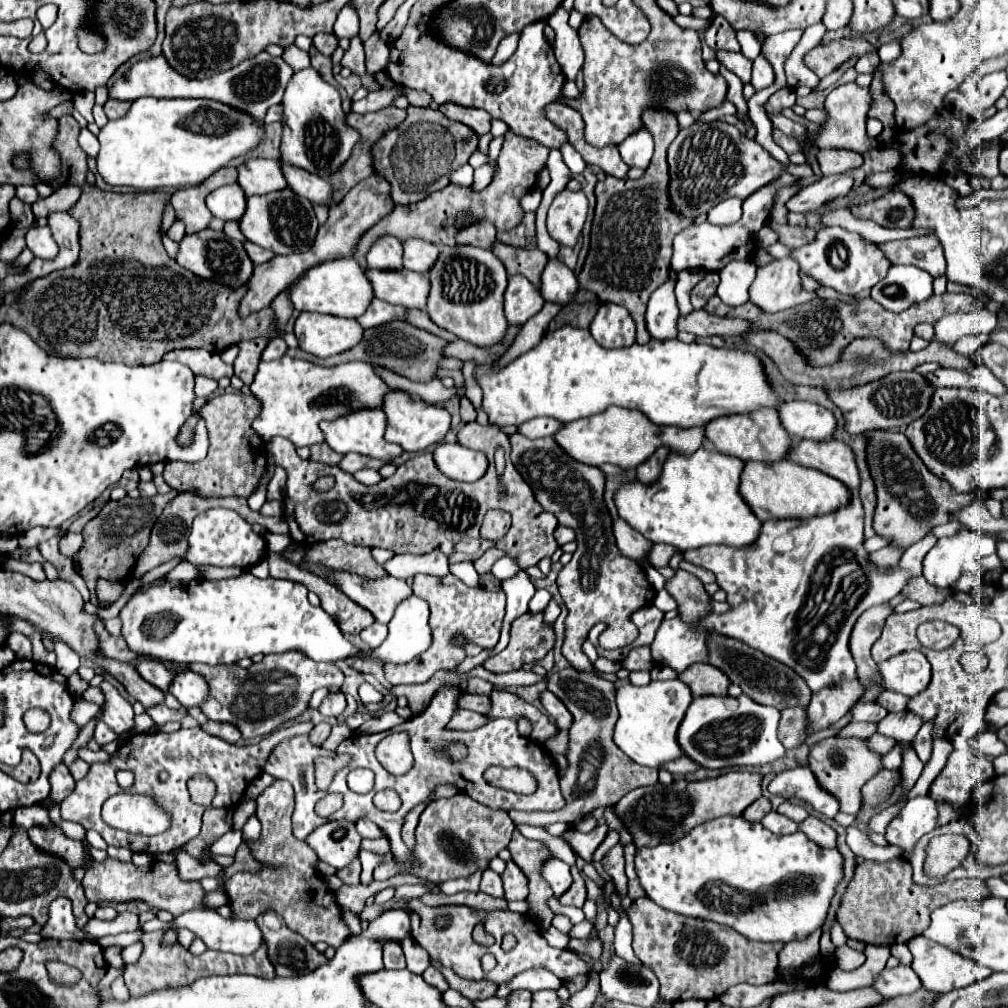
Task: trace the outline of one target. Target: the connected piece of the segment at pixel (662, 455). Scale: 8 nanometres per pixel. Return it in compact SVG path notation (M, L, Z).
M659 448L647 462L643 462L643 466L637 466L637 480L643 484L655 484L663 472L663 464L669 456L667 448Z

